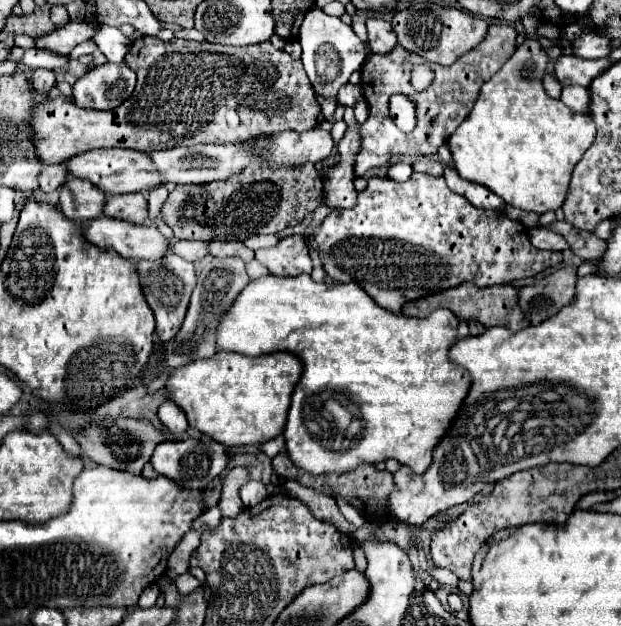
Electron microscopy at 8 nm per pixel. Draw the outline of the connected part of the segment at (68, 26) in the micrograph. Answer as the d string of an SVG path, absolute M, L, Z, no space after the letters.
M71 19L63 27L53 29L51 33L37 37L35 47L37 49L49 49L59 55L69 55L75 45L93 39L97 35L99 23L89 21L89 19Z

